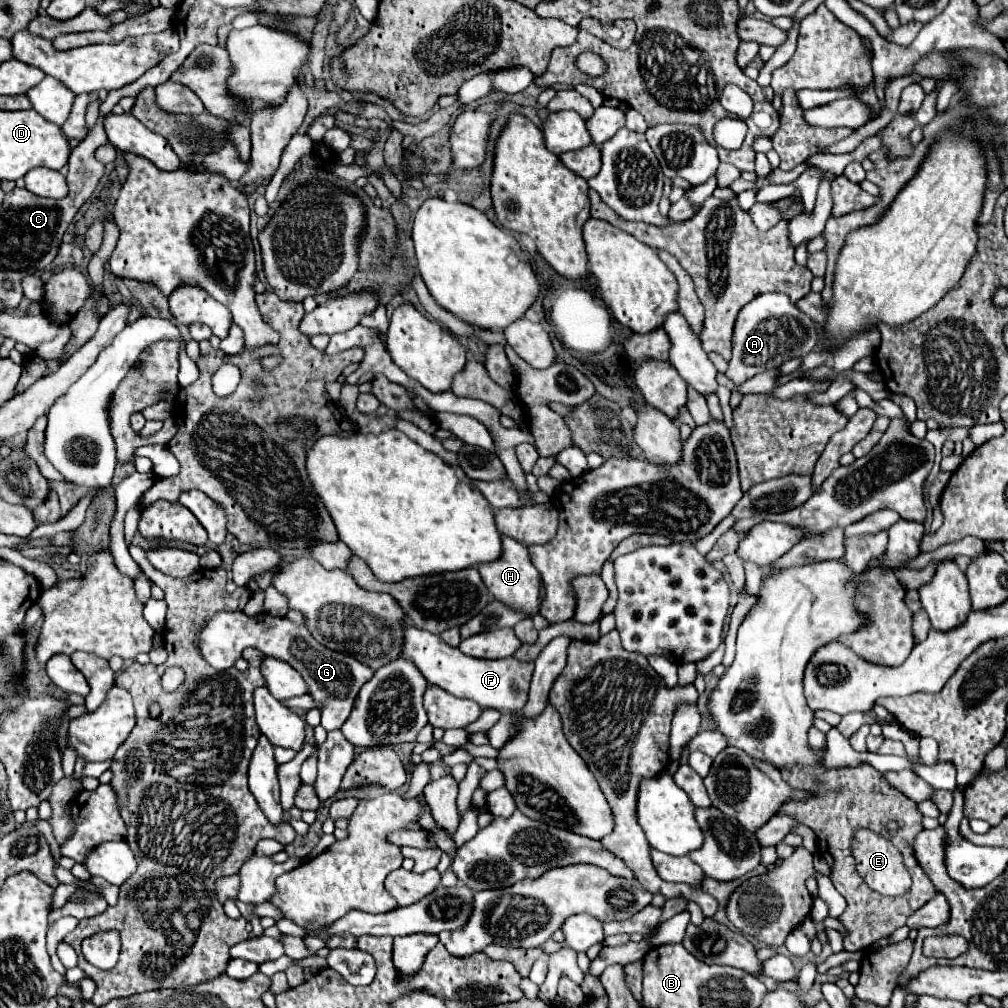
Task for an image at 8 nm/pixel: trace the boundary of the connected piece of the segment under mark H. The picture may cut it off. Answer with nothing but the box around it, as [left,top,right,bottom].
[478,535,542,615]

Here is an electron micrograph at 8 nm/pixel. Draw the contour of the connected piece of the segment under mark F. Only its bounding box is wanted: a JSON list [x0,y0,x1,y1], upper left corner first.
[402,623,534,713]

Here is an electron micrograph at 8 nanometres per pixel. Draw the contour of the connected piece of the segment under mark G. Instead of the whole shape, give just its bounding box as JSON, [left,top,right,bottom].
[198,611,374,731]

